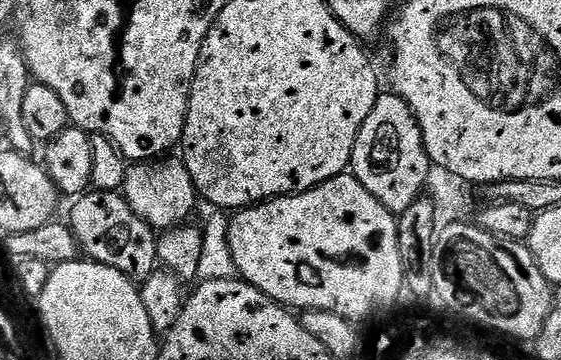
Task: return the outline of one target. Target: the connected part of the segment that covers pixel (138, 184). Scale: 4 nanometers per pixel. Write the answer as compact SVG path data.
M163 156L154 160L135 162L128 167L121 189L123 197L144 222L156 230L178 228L192 219L197 193L189 170L180 157Z

